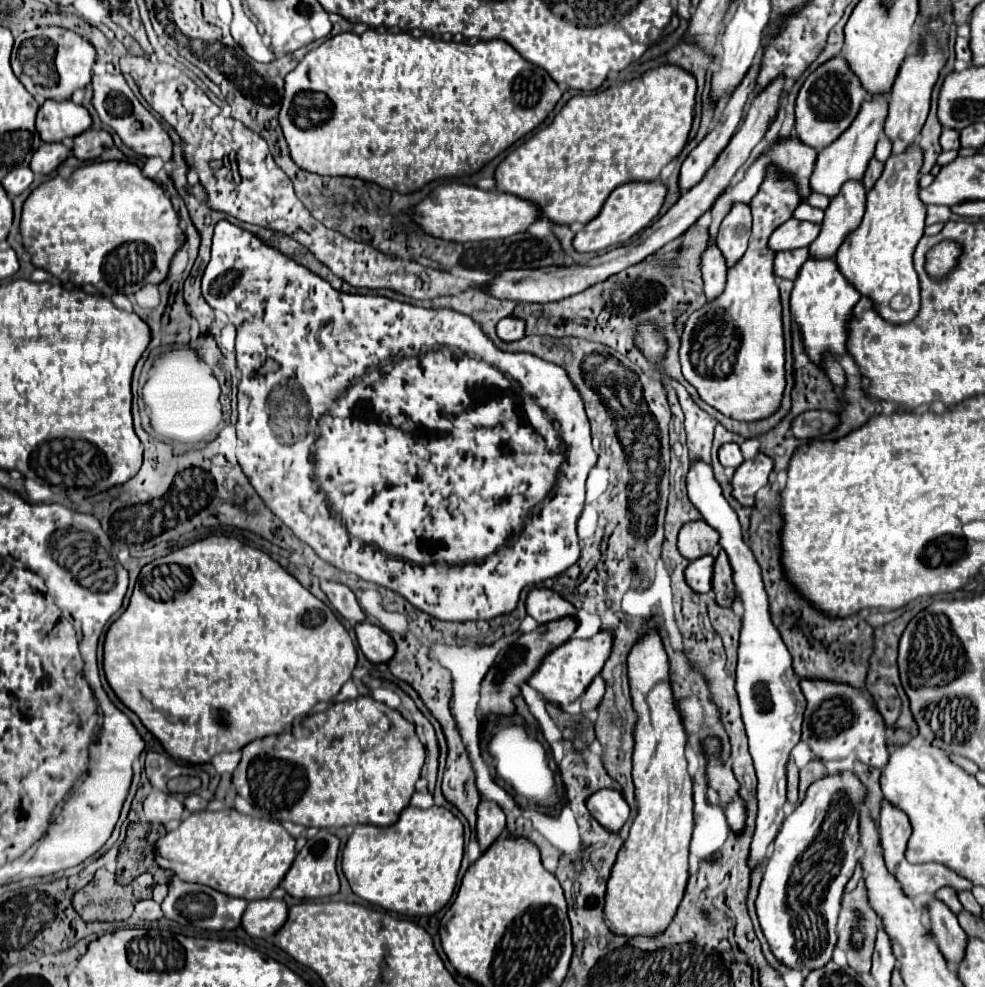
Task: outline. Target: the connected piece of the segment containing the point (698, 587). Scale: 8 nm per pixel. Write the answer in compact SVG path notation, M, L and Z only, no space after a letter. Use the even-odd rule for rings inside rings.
M702 556L698 560L692 560L686 568L686 580L694 588L694 592L706 594L710 592L710 582L712 582L712 566L714 566L714 556Z

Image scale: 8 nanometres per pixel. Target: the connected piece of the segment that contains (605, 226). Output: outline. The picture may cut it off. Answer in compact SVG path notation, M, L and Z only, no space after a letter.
M650 182L650 184L624 184L622 188L616 188L600 214L590 220L572 240L572 246L576 252L600 252L616 244L628 242L632 236L636 236L640 230L648 228L650 222L656 218L656 214L662 208L666 188L662 182Z

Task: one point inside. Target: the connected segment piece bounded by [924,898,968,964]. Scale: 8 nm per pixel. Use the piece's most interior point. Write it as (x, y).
(951, 939)

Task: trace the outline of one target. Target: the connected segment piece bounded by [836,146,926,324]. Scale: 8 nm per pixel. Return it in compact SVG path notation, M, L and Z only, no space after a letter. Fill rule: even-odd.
M918 146L910 148L910 152L902 156L890 156L884 164L884 172L874 188L868 192L866 214L862 224L842 244L836 256L836 266L842 276L852 284L860 296L866 296L874 302L874 310L890 324L906 324L916 318L920 310L920 286L918 276L914 272L912 254L918 240L924 234L924 218L926 206L918 198L918 174L922 166L922 150ZM896 294L904 294L910 298L910 306L906 310L892 310L890 300Z

